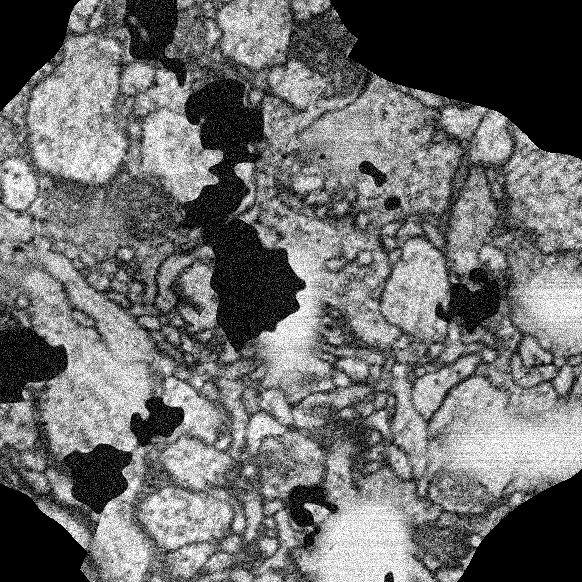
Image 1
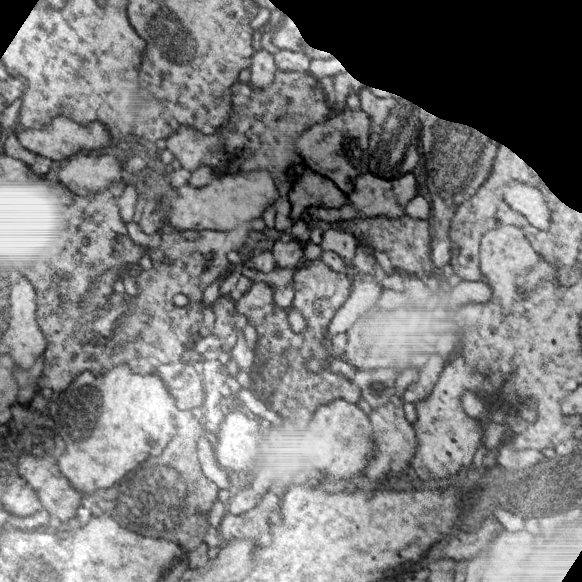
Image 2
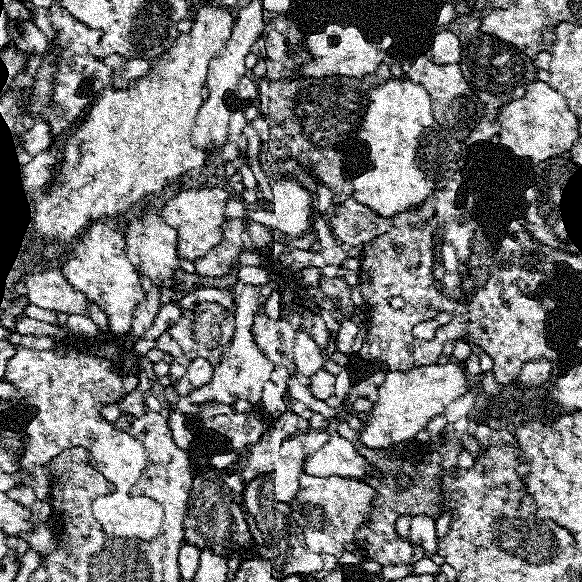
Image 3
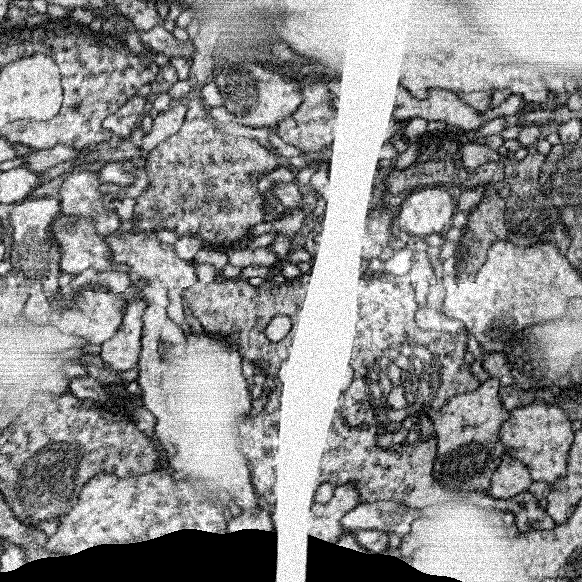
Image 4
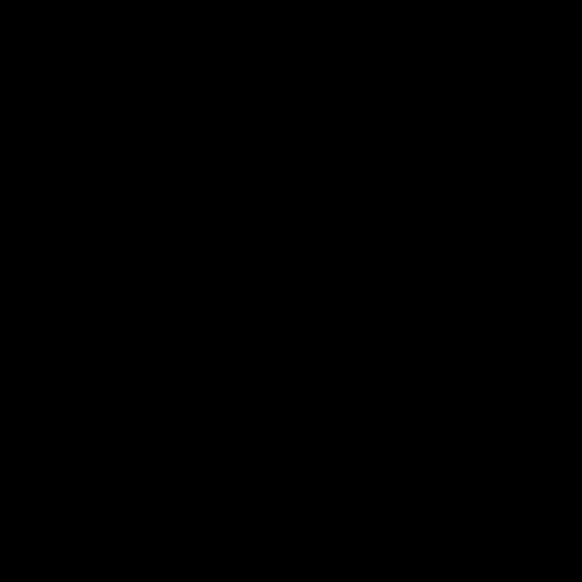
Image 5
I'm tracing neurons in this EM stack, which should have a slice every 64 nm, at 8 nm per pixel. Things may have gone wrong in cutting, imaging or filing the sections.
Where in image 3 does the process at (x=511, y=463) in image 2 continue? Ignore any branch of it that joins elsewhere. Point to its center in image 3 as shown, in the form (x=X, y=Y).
(x=49, y=290)

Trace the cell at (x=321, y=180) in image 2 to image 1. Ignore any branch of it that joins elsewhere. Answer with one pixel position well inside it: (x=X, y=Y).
(x=430, y=391)

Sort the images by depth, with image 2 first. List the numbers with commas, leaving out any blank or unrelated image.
2, 3, 1, 4

